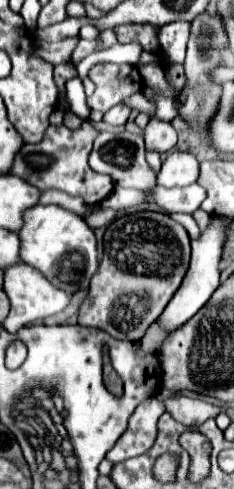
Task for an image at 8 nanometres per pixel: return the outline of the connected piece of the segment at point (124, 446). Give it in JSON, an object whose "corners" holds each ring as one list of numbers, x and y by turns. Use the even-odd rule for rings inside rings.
{"corners":[[154,397,140,403,130,417,128,429,108,451,106,459,116,465,130,457,146,453,156,441,156,423,162,413,164,413,164,404]]}

